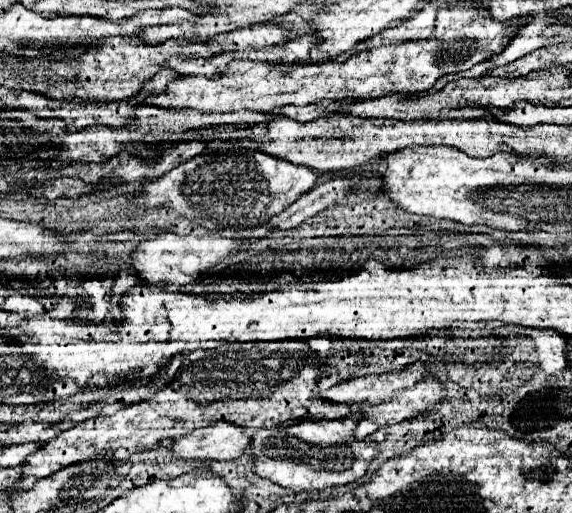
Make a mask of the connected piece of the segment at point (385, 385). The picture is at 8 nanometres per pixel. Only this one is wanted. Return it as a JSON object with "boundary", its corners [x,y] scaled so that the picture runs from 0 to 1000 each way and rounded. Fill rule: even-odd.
{"boundary":[[[724,710],[724,713],[717,713],[703,725],[689,725],[689,729],[615,737],[615,741],[580,752],[577,760],[559,764],[556,772],[563,772],[563,780],[605,788],[605,791],[626,788],[629,819],[626,819],[626,830],[619,834],[619,854],[636,858],[640,850],[654,846],[661,834],[668,834],[675,827],[696,827],[703,819],[713,819],[713,815],[724,815],[724,811],[745,803],[762,784],[769,784],[776,776],[776,768],[780,768],[776,749],[755,733],[741,737],[741,710]]]}

